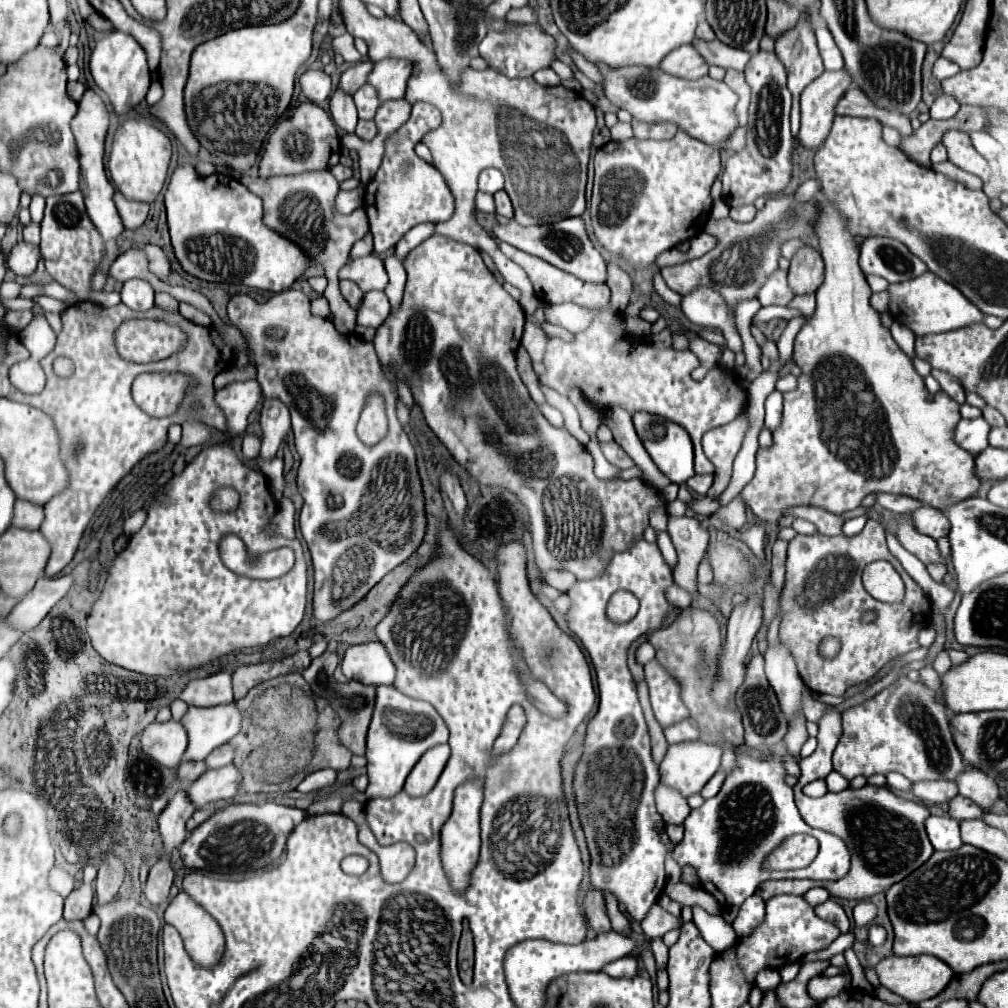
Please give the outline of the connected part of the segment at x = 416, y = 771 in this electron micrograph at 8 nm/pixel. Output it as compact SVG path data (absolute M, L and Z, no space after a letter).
M448 744L430 748L418 760L418 764L412 768L412 772L410 772L410 776L408 776L406 784L404 784L404 790L410 796L424 796L424 794L428 794L434 788L436 780L440 778L448 758L450 758L450 746Z

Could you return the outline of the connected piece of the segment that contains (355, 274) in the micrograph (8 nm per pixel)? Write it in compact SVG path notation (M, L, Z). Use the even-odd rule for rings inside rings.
M376 254L348 262L340 270L338 276L356 282L364 292L384 290L386 284L388 284L388 274L386 274L384 262L382 262L382 258L376 258Z

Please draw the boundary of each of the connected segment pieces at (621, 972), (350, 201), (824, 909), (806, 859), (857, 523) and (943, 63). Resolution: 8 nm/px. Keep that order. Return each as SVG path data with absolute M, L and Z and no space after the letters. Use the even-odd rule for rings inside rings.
M626 956L626 958L620 958L620 960L614 960L612 964L606 964L600 972L606 972L608 976L634 976L636 974L636 968L638 968L638 962L636 958L632 956Z
M364 186L348 190L348 192L340 192L336 196L336 208L342 214L350 214L362 206L362 198L364 198Z
M828 898L824 904L816 906L816 914L824 920L834 922L842 932L848 932L848 928L850 928L850 922L848 922L848 916L846 916L844 908L834 898Z
M792 836L784 846L776 848L774 854L770 854L768 868L804 868L808 866L818 854L818 842L812 836Z
M866 516L852 518L852 520L844 522L844 526L842 526L842 532L844 532L846 536L854 536L854 534L858 534L858 532L864 528L864 524L866 524Z
M936 60L932 74L934 74L938 80L944 80L944 78L948 78L948 76L954 76L958 70L960 70L960 68L954 66L954 64L948 62L948 60Z

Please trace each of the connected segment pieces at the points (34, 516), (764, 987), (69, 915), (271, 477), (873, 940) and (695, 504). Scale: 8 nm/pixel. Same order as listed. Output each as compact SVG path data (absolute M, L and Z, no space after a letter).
M16 500L14 506L14 520L12 526L16 528L30 528L30 530L38 530L40 524L44 520L44 508L26 500Z
M762 970L756 978L756 986L762 990L762 994L766 994L770 990L776 990L778 984L780 984L778 970Z
M82 884L72 890L64 902L64 918L66 920L84 920L92 912L92 888L90 884Z
M260 456L256 458L256 466L258 470L268 478L270 486L274 490L282 490L284 488L284 474L282 474L282 458L270 458L270 460L262 460Z
M872 924L868 930L868 940L872 946L882 946L886 942L886 930L878 924Z
M700 496L700 498L694 498L688 502L688 510L692 510L698 516L704 516L704 518L712 516L718 510L718 506L720 506L718 500L708 498L708 496Z

